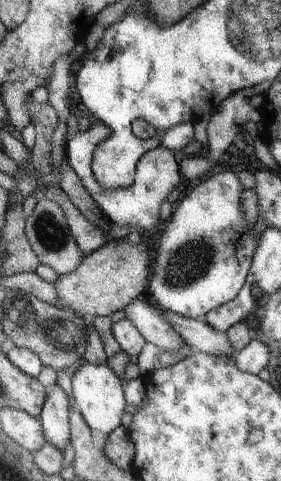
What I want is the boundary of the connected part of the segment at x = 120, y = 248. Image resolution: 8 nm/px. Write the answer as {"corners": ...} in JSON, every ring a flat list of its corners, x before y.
{"corners":[[142,233,140,242,132,243,126,237,114,239,104,243,102,248,86,254,74,272,60,275,56,280,55,288,59,292,59,309,70,308,76,314,82,314,85,318,93,319,96,316,111,316,117,310,127,307,138,298,138,294,146,286,146,274,148,274,148,254]]}

